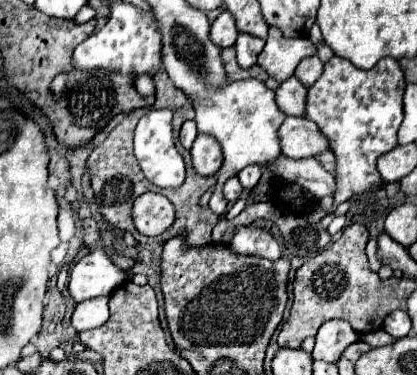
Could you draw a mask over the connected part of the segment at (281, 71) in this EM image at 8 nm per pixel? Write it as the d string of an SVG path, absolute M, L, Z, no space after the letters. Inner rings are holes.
M269 27L269 37L259 55L259 65L267 69L277 81L285 81L293 75L297 63L315 53L315 45L307 39L287 39L277 27Z

